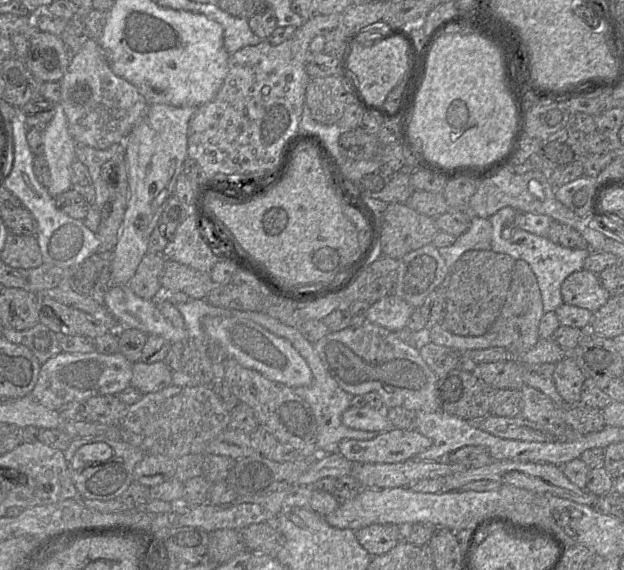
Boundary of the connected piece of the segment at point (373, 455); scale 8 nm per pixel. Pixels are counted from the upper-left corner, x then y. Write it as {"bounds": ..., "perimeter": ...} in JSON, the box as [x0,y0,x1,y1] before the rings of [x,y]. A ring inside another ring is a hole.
{"bounds":[338,428,432,463],"perimeter":[[[390,428],[378,433],[370,440],[342,439],[338,453],[351,462],[359,463],[398,463],[415,458],[419,453],[432,446],[432,440],[417,430]]]}

